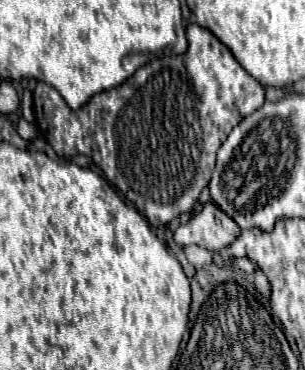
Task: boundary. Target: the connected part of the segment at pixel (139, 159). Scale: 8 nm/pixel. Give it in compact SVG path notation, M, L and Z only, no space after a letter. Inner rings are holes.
M193 23L187 25L185 33L189 43L185 53L159 57L145 63L125 83L93 95L87 105L77 111L69 109L59 91L47 83L37 83L33 91L33 111L39 133L49 141L55 153L61 157L89 157L97 167L103 169L109 183L113 183L123 197L135 203L137 211L153 227L167 227L173 219L179 219L181 213L189 213L193 209L201 189L211 179L221 143L243 117L251 115L265 103L263 85L239 65L229 47L225 47L209 29Z

